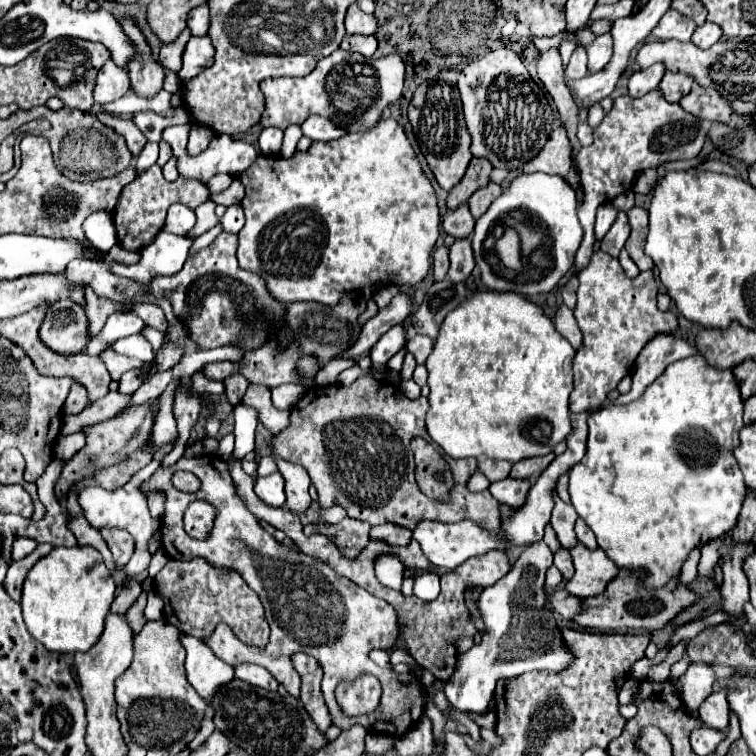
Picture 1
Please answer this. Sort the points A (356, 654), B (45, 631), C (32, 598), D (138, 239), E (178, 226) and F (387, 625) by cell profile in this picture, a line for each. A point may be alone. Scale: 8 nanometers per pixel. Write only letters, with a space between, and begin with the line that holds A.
A F
B C
D
E

